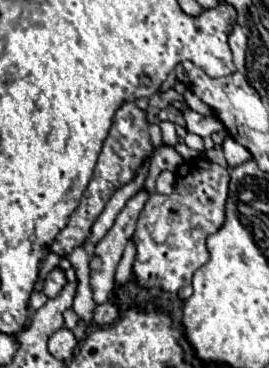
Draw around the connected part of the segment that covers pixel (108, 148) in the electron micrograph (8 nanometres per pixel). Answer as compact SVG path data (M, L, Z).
M128 102L124 104L116 116L114 116L114 124L110 128L110 134L108 138L104 140L104 148L98 156L98 164L96 164L96 170L94 170L94 176L80 200L80 206L76 208L76 212L70 216L70 222L68 226L56 236L54 244L50 246L50 252L56 252L56 254L70 254L76 246L80 246L88 236L90 236L90 228L94 224L94 220L100 216L100 212L104 210L108 198L112 196L112 192L126 184L128 180L132 180L136 168L142 164L142 160L152 152L152 144L150 144L150 134L148 134L148 120L146 120L146 114L134 104L134 102Z

